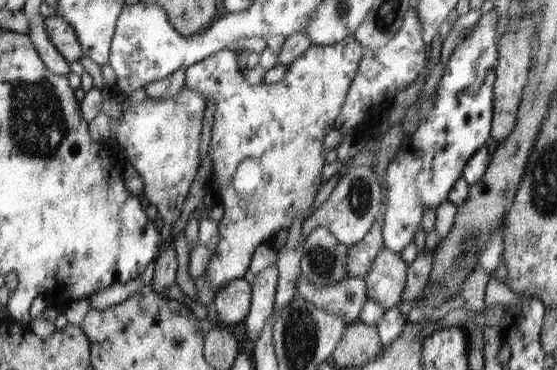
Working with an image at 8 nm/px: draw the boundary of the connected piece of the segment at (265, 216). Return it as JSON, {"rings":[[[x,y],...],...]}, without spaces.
{"rings":[[[354,37],[334,45],[313,44],[306,53],[286,66],[288,72],[282,80],[272,84],[263,82],[254,87],[238,71],[237,54],[230,50],[219,51],[185,68],[185,86],[203,95],[205,101],[214,99],[216,107],[209,145],[210,159],[213,159],[209,188],[215,189],[218,204],[224,205],[224,214],[218,222],[219,241],[205,271],[207,281],[215,292],[234,279],[244,278],[258,245],[274,247],[271,239],[276,233],[281,229],[290,230],[295,219],[305,221],[311,216],[315,197],[325,181],[326,147],[322,142],[334,128],[349,87],[357,75],[364,47]]]}

